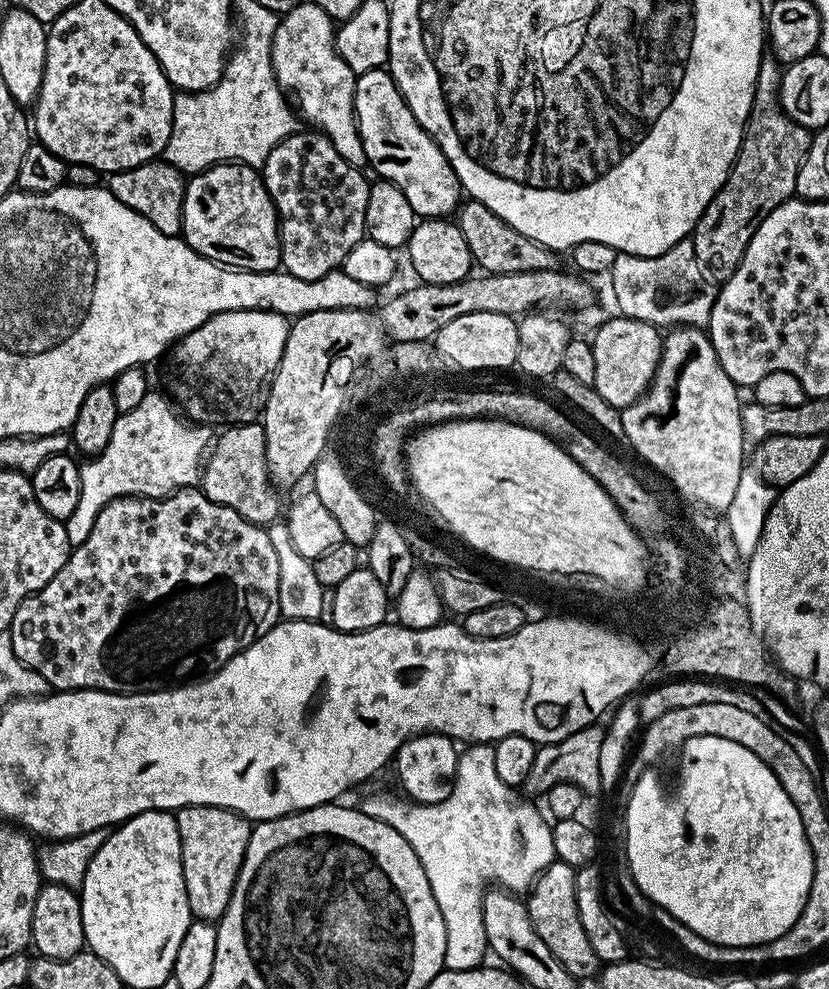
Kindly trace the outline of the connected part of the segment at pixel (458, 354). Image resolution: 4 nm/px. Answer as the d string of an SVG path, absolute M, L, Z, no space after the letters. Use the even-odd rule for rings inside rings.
M462 314L454 322L442 326L434 338L434 345L449 365L457 364L468 372L484 372L487 368L512 368L518 354L517 321L506 314Z

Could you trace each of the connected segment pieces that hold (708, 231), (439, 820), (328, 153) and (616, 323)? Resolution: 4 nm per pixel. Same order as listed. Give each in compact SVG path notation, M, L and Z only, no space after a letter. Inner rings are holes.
M768 54L758 66L758 78L754 86L752 109L748 123L744 125L744 137L736 155L736 161L728 172L726 182L718 194L706 206L696 221L691 242L696 261L709 282L723 282L734 274L742 262L742 254L754 238L754 230L782 202L793 199L798 170L812 144L813 133L798 126L784 113L780 104L780 77L782 65L775 56Z
M492 744L467 745L457 755L456 778L450 794L437 804L391 800L388 796L368 796L358 804L360 811L394 826L394 830L404 833L406 842L414 846L414 854L418 854L418 862L422 862L422 870L426 870L426 878L430 878L430 890L434 891L435 901L446 923L446 970L472 969L483 963L484 952L486 956L488 950L481 912L486 889L499 886L513 894L527 893L540 872L556 859L552 824L543 815L540 817L526 801L512 797L513 789L498 778ZM476 772L484 776L484 780L472 780Z
M316 130L297 131L287 136L266 158L262 166L264 185L276 204L280 218L280 263L283 271L294 274L294 278L317 280L326 274L343 269L346 254L366 239L366 206L368 205L367 180L361 169L350 166L342 154L328 141L327 136Z
M613 315L613 320L608 320L593 336L590 343L594 350L594 382L592 387L610 402L610 406L622 409L630 406L639 399L651 385L655 372L658 370L660 355L663 353L664 341L661 329L654 324L647 324L641 320L635 320L629 316Z

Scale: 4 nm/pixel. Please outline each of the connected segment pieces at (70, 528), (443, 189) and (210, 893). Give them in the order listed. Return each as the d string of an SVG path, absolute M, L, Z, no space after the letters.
M149 390L134 410L120 413L114 422L114 434L110 434L110 442L106 442L100 455L80 464L82 494L78 494L74 514L64 521L69 545L86 542L86 534L90 534L100 511L119 496L170 496L181 488L199 485L210 436L208 440L203 423L181 416L156 390Z
M384 68L359 73L354 107L362 146L366 146L367 167L373 168L380 180L388 180L398 186L398 190L406 194L406 202L410 202L417 217L451 217L462 203L460 180L454 174L446 154L442 154L429 132L414 118L392 73Z
M190 804L175 813L180 845L182 870L186 882L186 898L197 920L219 921L230 902L253 825L229 808L208 808L205 804Z

